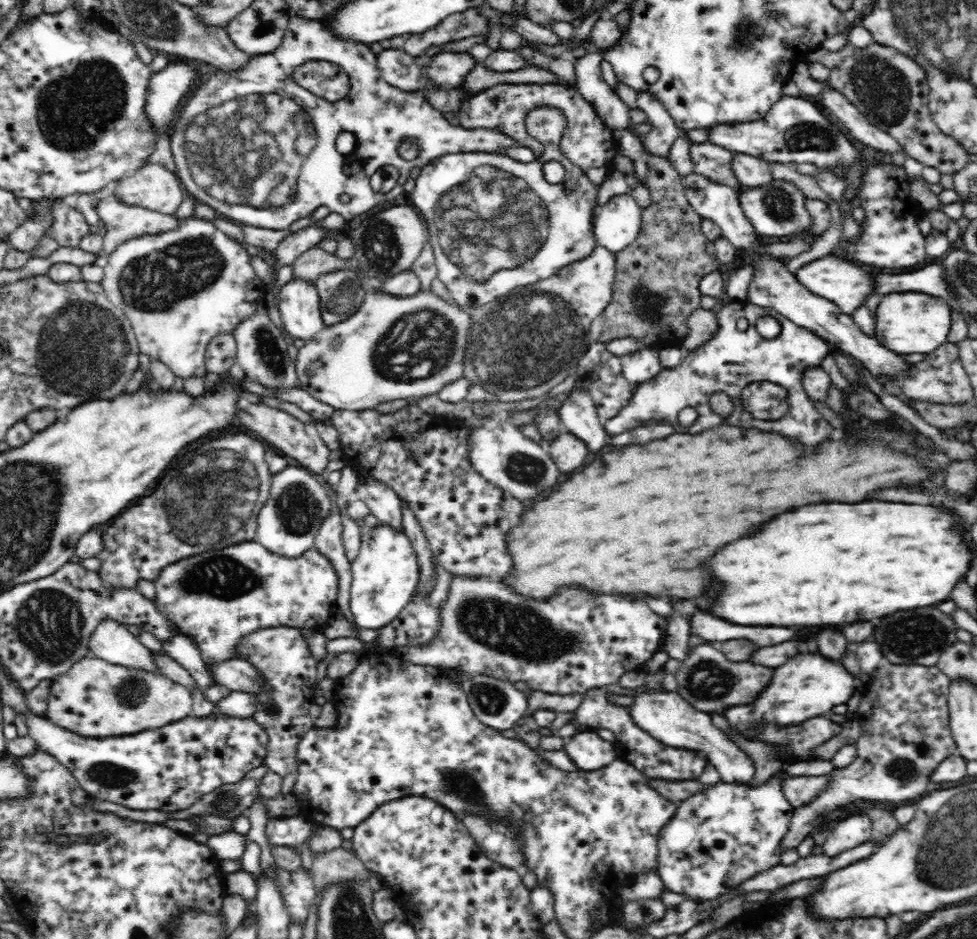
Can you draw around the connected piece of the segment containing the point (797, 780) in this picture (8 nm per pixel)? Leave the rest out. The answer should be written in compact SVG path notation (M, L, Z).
M832 773L820 776L785 776L781 789L790 805L798 808L812 802L824 788L828 788L830 780Z

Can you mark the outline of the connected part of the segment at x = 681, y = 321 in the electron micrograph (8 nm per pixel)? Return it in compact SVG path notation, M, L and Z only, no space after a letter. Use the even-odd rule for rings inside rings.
M648 153L647 176L645 184L652 203L642 210L641 229L634 242L629 243L616 255L618 272L610 304L591 322L589 339L592 342L612 342L618 338L636 338L643 340L649 347L668 344L682 347L688 334L687 316L700 307L699 282L708 273L718 271L719 259L715 255L714 243L704 235L701 229L702 217L693 209L684 196L682 175L663 155Z

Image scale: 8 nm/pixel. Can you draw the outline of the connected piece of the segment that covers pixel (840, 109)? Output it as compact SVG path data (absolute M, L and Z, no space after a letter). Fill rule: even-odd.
M832 88L824 90L819 95L824 107L828 108L848 131L855 140L863 142L866 146L872 146L876 150L888 152L903 152L902 145L898 143L887 131L870 124L865 115L860 113L858 109L841 93Z

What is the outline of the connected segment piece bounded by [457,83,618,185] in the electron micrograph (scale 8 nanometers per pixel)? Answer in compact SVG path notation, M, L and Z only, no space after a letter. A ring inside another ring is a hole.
M502 83L486 90L471 94L463 100L458 110L460 127L468 130L488 128L508 134L518 141L518 146L529 147L538 159L543 153L543 145L536 138L527 134L524 120L526 114L536 106L554 106L559 108L567 118L566 130L562 134L560 150L574 165L580 167L593 183L601 185L606 175L614 169L613 160L618 155L615 149L613 130L606 127L595 108L588 102L575 86L561 84L536 83Z

